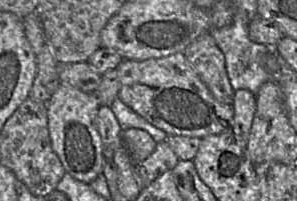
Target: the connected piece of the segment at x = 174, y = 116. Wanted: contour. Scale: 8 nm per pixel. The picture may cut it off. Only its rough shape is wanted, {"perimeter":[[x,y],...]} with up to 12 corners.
{"perimeter":[[183,52],[123,59],[118,99],[168,136],[231,130]]}

